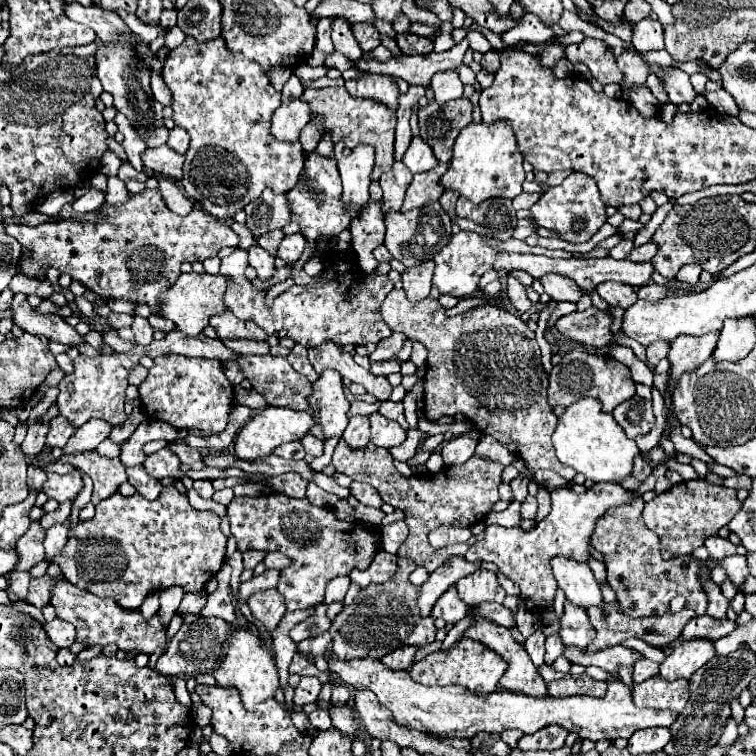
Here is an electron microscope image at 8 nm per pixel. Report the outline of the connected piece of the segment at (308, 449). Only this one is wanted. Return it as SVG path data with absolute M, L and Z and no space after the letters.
M305 435L305 437L301 439L301 443L303 443L305 453L309 453L309 455L313 455L313 457L321 457L321 455L323 455L323 441L319 441L317 437Z

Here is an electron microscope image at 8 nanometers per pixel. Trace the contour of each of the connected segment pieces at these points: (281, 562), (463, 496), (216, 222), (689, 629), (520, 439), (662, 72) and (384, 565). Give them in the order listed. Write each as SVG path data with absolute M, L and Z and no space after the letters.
M279 551L267 553L267 557L265 557L267 569L277 569L277 571L281 571L283 567L287 567L287 563L291 563L291 559L287 559L287 555L283 555L283 553L279 553Z
M343 439L339 441L335 453L333 453L333 465L339 473L349 475L353 481L369 483L379 491L379 497L383 503L393 505L395 509L405 511L405 523L409 527L409 537L397 551L397 557L413 559L417 565L425 567L429 573L433 573L439 565L443 565L449 557L454 555L464 557L469 546L460 544L434 549L427 541L427 535L431 529L439 525L455 525L455 527L471 527L473 523L479 523L487 517L487 513L493 509L493 505L499 501L497 487L501 483L501 471L503 465L499 461L481 459L473 455L469 461L460 465L448 466L444 472L435 477L435 474L420 475L417 477L403 477L393 467L393 457L387 449L375 447L369 443L365 449L351 451Z
M157 189L129 193L129 199L119 207L105 201L101 211L105 219L97 223L67 219L37 227L7 225L5 231L31 251L31 257L23 255L21 261L25 275L35 277L37 269L49 269L51 265L61 273L69 273L73 281L83 283L103 299L147 303L153 315L159 315L157 299L177 281L183 261L205 261L217 256L223 247L239 247L237 233L225 221L207 215L203 209L193 209L181 217L167 209Z
M709 615L695 617L695 619L691 619L691 621L685 625L685 629L681 631L681 635L679 635L673 643L669 643L667 647L675 647L675 645L679 645L679 643L683 643L683 641L691 641L691 639L717 641L717 639L729 635L735 627L737 627L735 621L729 621L727 617L723 617L723 619L713 619L713 617L709 617Z
M393 289L383 301L379 313L393 332L405 333L409 339L421 341L429 351L429 369L425 373L425 415L429 421L437 421L443 415L465 415L473 421L473 427L483 433L495 437L503 445L515 443L515 449L509 449L515 457L521 457L527 469L533 473L537 469L549 469L567 479L569 483L577 475L575 469L559 463L551 435L557 427L557 417L551 413L547 405L547 375L541 365L541 351L535 341L535 333L525 325L525 321L507 309L497 305L485 305L471 309L467 313L459 313L455 317L447 317L445 309L438 300L431 297L411 303L405 297L403 289Z
M649 65L649 69L665 85L669 101L673 105L691 103L697 97L697 93L693 91L693 85L691 85L687 73L683 73L679 69L673 69L673 67L661 67L661 65Z
M377 551L377 555L373 557L371 565L367 569L353 569L351 571L351 581L361 585L361 587L367 587L369 583L385 583L387 577L393 575L393 571L397 569L397 563L395 563L395 555L391 553L385 553L385 551Z

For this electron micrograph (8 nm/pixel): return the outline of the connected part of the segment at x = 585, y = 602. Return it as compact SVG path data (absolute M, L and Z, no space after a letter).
M553 557L551 559L553 575L559 587L565 591L567 599L579 607L591 607L603 603L599 583L595 581L587 563L579 563L571 557Z

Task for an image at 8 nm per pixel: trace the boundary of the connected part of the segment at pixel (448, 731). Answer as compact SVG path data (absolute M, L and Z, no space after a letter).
M333 655L327 657L329 671L333 671L343 683L355 689L369 689L377 695L379 703L387 707L395 715L395 723L411 729L427 731L439 739L449 737L473 737L479 731L487 733L503 733L507 729L519 729L523 733L535 733L547 725L559 725L567 731L575 731L583 735L583 739L599 741L599 739L629 739L635 731L647 727L671 727L677 719L675 711L659 711L659 709L639 709L631 701L631 691L621 681L613 681L605 693L605 697L529 697L523 693L511 693L499 689L491 695L473 695L463 685L447 685L447 687L425 687L415 683L407 671L393 671L383 667L377 659L351 659L343 661Z

